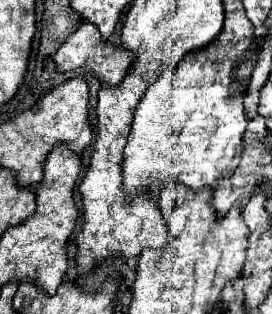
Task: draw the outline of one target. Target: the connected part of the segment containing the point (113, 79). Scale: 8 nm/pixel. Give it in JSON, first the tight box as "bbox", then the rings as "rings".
{"bbox":[54,22,134,86],"rings":[[[82,22],[80,28],[58,48],[54,62],[56,62],[60,72],[68,72],[68,70],[76,70],[76,68],[88,68],[88,72],[96,72],[96,76],[104,84],[116,86],[122,82],[128,68],[132,66],[134,54],[122,46],[114,46],[112,42],[102,40],[98,34],[98,28],[92,22]]]}

